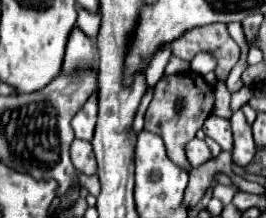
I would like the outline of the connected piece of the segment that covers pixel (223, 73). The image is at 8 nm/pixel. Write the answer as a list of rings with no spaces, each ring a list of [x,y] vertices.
[[[208,24],[200,28],[186,30],[180,38],[170,44],[174,56],[190,62],[198,52],[208,52],[216,58],[218,66],[214,70],[218,80],[226,80],[230,70],[240,58],[240,48],[228,34],[226,24]]]

